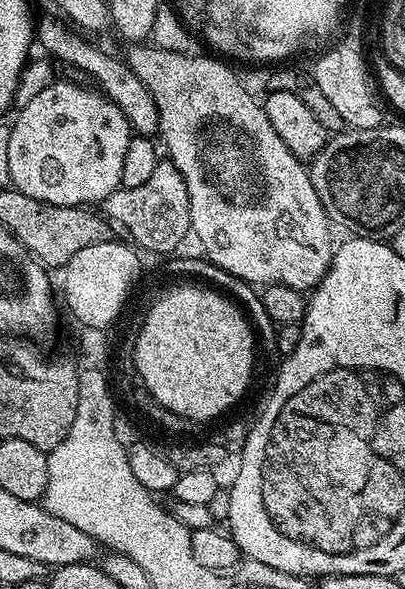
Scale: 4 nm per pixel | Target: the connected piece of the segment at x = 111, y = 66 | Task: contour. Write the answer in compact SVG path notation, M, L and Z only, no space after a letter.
M42 19L36 23L36 39L42 42L42 47L47 56L53 57L59 63L67 63L70 67L79 67L86 75L91 75L98 84L97 90L105 95L107 99L112 100L120 109L120 113L124 113L124 117L128 121L131 132L137 133L139 136L154 137L158 135L158 110L156 103L152 101L152 93L148 93L148 87L144 85L144 81L140 81L140 77L136 77L136 73L121 58L113 59L106 51L101 51L94 43L89 43L85 34L79 33L77 30L65 27L61 23L63 20L58 19Z

